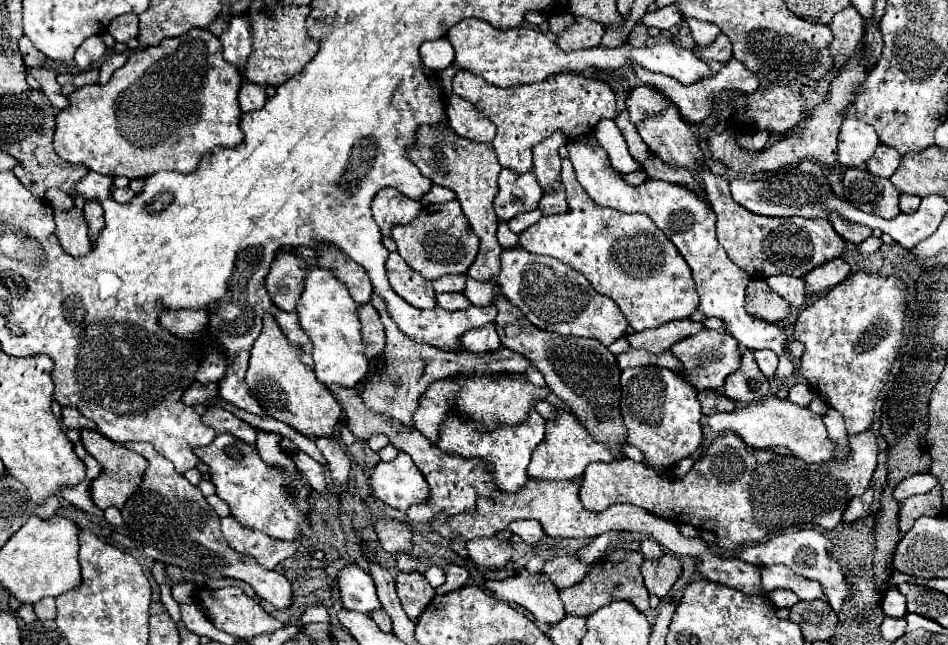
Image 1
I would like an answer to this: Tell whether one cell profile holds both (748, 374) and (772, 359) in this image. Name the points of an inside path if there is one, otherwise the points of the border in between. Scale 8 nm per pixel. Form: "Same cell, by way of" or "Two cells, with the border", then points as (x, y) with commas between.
Two cells, with the border (752, 351), (752, 354), (754, 355), (756, 362), (758, 363), (759, 369), (762, 371), (762, 374), (764, 374), (764, 376), (766, 376), (768, 380)

